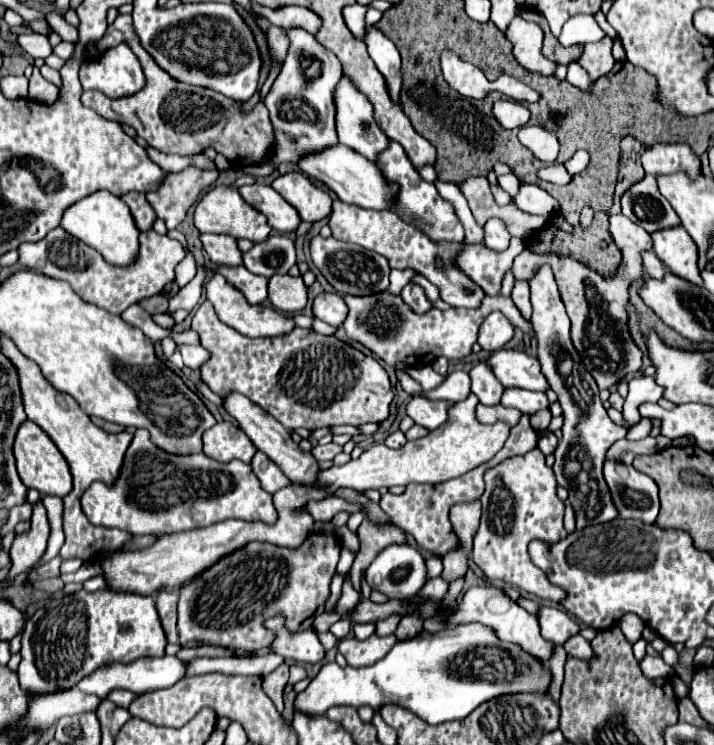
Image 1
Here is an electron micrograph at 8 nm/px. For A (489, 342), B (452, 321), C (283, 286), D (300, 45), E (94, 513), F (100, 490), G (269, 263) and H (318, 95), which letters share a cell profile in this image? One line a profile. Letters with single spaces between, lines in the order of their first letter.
A
B
C
D H
E F
G

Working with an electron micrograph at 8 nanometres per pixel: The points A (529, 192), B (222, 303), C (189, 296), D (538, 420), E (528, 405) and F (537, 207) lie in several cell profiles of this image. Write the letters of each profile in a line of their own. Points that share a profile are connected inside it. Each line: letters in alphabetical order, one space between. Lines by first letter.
A F
B
C
D
E

